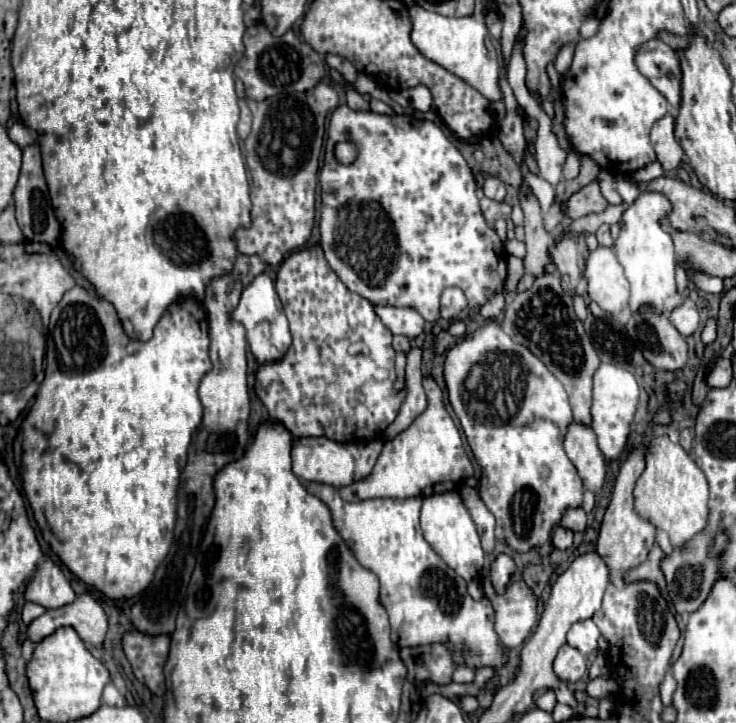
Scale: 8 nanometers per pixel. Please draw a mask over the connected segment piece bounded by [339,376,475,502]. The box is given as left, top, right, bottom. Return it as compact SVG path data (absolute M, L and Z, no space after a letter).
M433 376L423 378L423 388L429 400L427 410L415 418L415 422L397 434L393 440L385 442L383 452L371 476L359 484L339 488L343 500L361 502L371 498L411 498L411 496L433 496L439 492L455 490L465 478L473 476L473 464L463 448L461 434L443 404L443 390Z

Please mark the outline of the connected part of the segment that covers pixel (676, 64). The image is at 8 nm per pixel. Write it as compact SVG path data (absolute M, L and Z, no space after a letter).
M649 40L637 52L639 70L669 100L671 106L681 104L681 60L673 48L661 40Z

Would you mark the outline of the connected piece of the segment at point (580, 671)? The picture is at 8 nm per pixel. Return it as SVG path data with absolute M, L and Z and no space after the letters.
M563 644L559 648L559 654L557 654L555 662L553 662L553 670L561 680L577 682L587 672L587 660L577 648L571 648L569 644Z

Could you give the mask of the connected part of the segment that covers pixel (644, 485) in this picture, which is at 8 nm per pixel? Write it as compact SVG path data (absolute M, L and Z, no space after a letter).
M669 436L651 438L651 442L647 446L647 452L645 452L645 460L647 460L647 466L645 466L645 470L639 476L637 486L635 486L635 508L643 518L651 520L655 524L655 528L661 528L663 532L669 534L669 540L671 540L673 548L683 548L695 534L703 532L709 524L707 522L709 520L709 504L707 504L709 486L707 486L707 478L701 472L701 468L693 462L693 458L679 444L671 442Z

